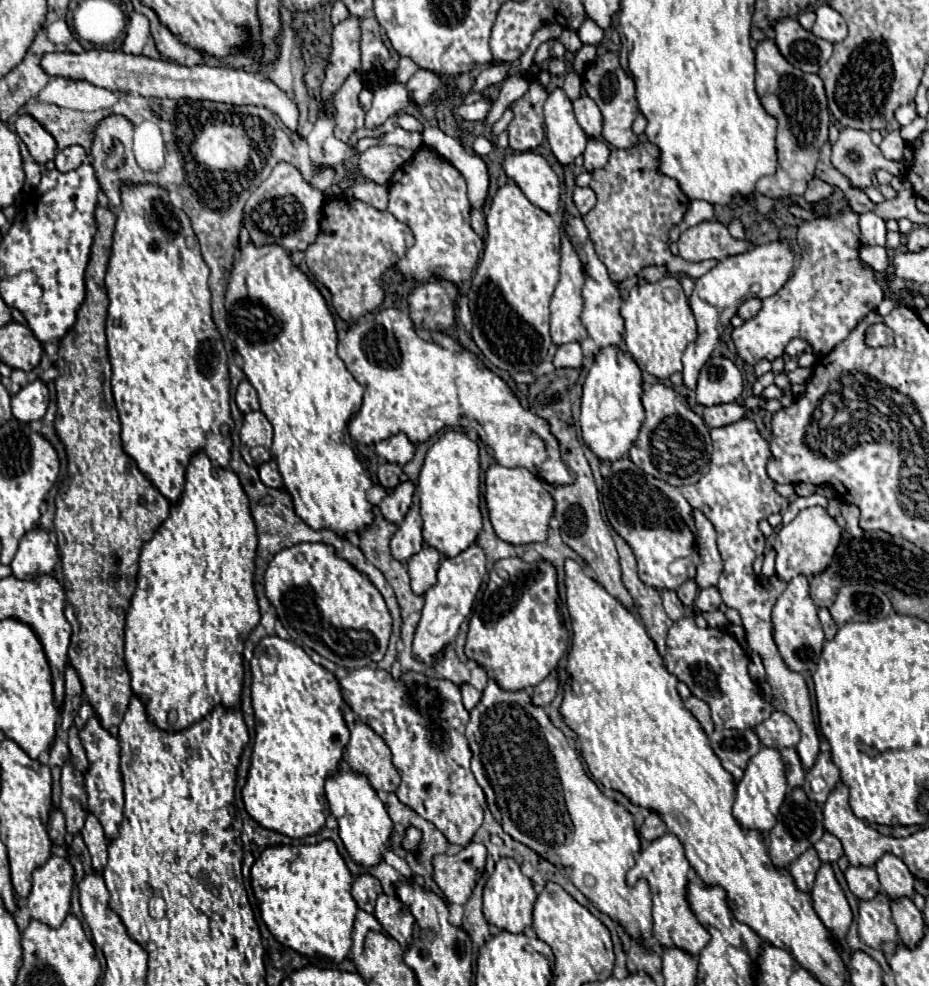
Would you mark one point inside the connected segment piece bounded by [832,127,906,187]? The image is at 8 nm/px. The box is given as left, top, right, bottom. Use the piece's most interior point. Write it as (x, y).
(854, 155)

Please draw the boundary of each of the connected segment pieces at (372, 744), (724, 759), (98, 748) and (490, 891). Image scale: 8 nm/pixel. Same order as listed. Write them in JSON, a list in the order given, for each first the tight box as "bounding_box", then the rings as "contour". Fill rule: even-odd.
[{"bounding_box":[344,721,400,793],"contour":[[[362,721],[350,723],[350,743],[344,761],[352,771],[366,775],[376,791],[394,793],[400,785],[400,775],[392,765],[390,749]]]},{"bounding_box":[708,729,760,783],"contour":[[[722,729],[722,731],[714,731],[708,739],[722,767],[728,773],[732,773],[736,783],[744,777],[744,767],[748,765],[752,755],[760,751],[760,741],[752,729],[746,729],[746,731]]]},{"bounding_box":[80,715,124,839],"contour":[[[92,715],[86,721],[86,725],[80,729],[80,739],[90,761],[90,769],[86,771],[88,809],[102,823],[106,837],[112,839],[118,835],[118,825],[122,821],[122,809],[124,809],[124,793],[122,793],[122,779],[120,779],[120,743],[118,743],[118,737],[104,731],[96,715]]]},{"bounding_box":[483,857,536,933],"contour":[[[512,857],[500,859],[483,890],[483,913],[488,923],[496,925],[498,929],[522,933],[526,927],[532,925],[534,901],[536,901],[536,893],[532,889],[532,881],[520,871],[520,865]]]}]

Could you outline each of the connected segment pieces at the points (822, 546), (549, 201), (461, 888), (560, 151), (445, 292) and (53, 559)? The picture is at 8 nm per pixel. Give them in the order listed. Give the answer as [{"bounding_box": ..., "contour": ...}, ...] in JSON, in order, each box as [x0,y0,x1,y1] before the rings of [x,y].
[{"bounding_box":[774,507,842,583],"contour":[[[822,507],[802,509],[792,523],[782,525],[780,531],[776,533],[776,543],[774,543],[776,577],[780,581],[788,583],[796,575],[812,577],[812,575],[818,575],[820,571],[826,571],[828,563],[832,563],[832,555],[840,543],[840,533],[842,533],[840,527],[826,513],[826,509],[822,509]]]},{"bounding_box":[502,151,560,215],"contour":[[[514,151],[502,163],[508,179],[540,209],[554,215],[560,201],[560,181],[548,161],[534,151]]]},{"bounding_box":[432,842,486,905],"contour":[[[471,842],[456,855],[434,855],[432,879],[448,903],[464,905],[476,885],[476,879],[484,871],[484,863],[486,847],[482,843]]]},{"bounding_box":[544,89,588,165],"contour":[[[554,89],[544,103],[546,139],[560,165],[570,165],[584,153],[588,135],[578,125],[572,103],[562,89]]]},{"bounding_box":[408,279,456,331],"contour":[[[432,279],[418,285],[408,297],[408,311],[414,325],[430,331],[442,331],[450,327],[454,323],[456,297],[456,287],[442,279]]]},{"bounding_box":[10,527,58,579],"contour":[[[40,527],[30,529],[10,563],[16,579],[34,579],[36,575],[50,575],[58,563],[58,551],[54,541]]]}]

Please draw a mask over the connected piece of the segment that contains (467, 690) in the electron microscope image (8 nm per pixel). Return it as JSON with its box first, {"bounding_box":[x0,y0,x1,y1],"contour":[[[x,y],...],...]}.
{"bounding_box":[460,685,480,711],"contour":[[[462,685],[460,691],[462,691],[464,707],[466,707],[468,711],[472,711],[472,707],[476,707],[476,703],[480,703],[480,693],[478,693],[472,685]]]}

